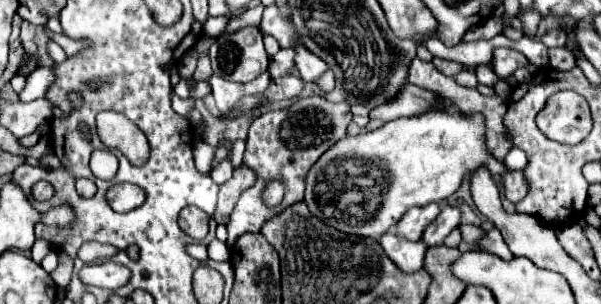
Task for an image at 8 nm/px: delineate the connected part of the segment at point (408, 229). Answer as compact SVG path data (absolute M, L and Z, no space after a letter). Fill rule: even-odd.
M435 202L427 204L427 206L421 206L421 208L411 208L395 224L395 234L399 234L401 238L407 238L407 240L419 240L425 226L429 222L433 222L439 212L441 212L441 206L435 204Z

